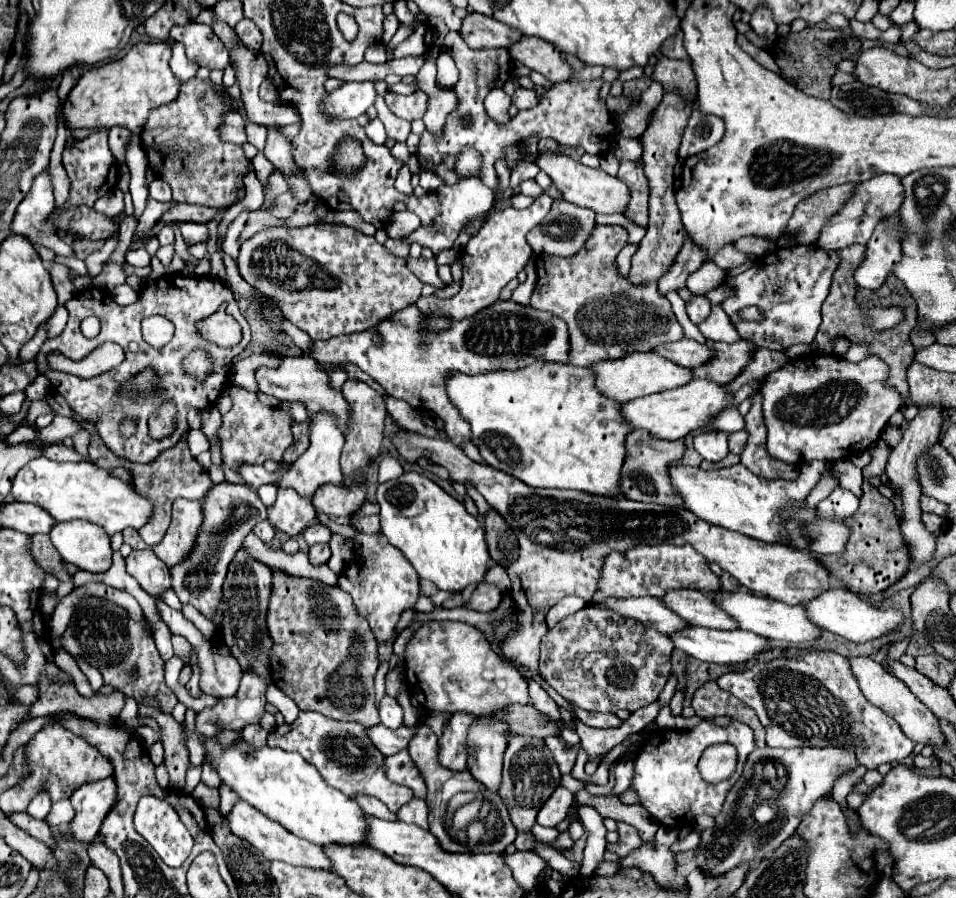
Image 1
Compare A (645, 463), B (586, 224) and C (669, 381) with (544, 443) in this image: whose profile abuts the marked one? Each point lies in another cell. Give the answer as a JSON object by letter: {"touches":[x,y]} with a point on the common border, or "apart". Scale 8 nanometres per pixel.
{"A":{"touches":[623,463]},"B":"apart","C":{"touches":[600,390]}}

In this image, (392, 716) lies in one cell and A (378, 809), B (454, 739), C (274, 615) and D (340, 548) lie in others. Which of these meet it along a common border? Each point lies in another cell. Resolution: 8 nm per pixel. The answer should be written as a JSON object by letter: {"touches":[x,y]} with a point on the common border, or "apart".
{"A":"apart","B":"apart","C":{"touches":[379,714]},"D":"apart"}

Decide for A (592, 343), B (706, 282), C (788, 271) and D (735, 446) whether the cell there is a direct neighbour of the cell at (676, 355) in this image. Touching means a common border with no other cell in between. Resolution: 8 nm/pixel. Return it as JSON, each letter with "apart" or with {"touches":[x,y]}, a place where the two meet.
{"A":{"touches":[667,341]},"B":"apart","C":"apart","D":"apart"}

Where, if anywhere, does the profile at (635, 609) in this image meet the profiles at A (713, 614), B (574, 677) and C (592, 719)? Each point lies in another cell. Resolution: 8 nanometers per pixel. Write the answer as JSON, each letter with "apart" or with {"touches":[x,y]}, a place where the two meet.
{"A":{"touches":[675,612]},"B":{"touches":[634,619]},"C":"apart"}

